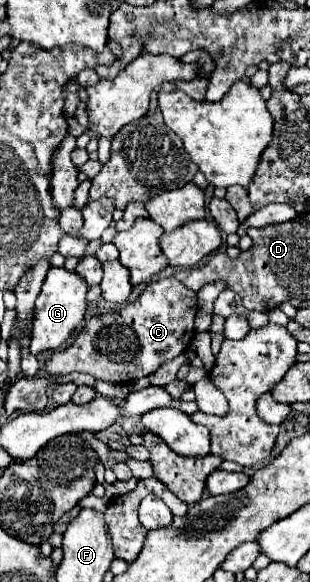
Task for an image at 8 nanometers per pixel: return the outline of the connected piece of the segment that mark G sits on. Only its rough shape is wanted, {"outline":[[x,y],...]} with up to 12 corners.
{"outline":[[49,268],[31,354],[55,352],[85,318],[87,282]]}

